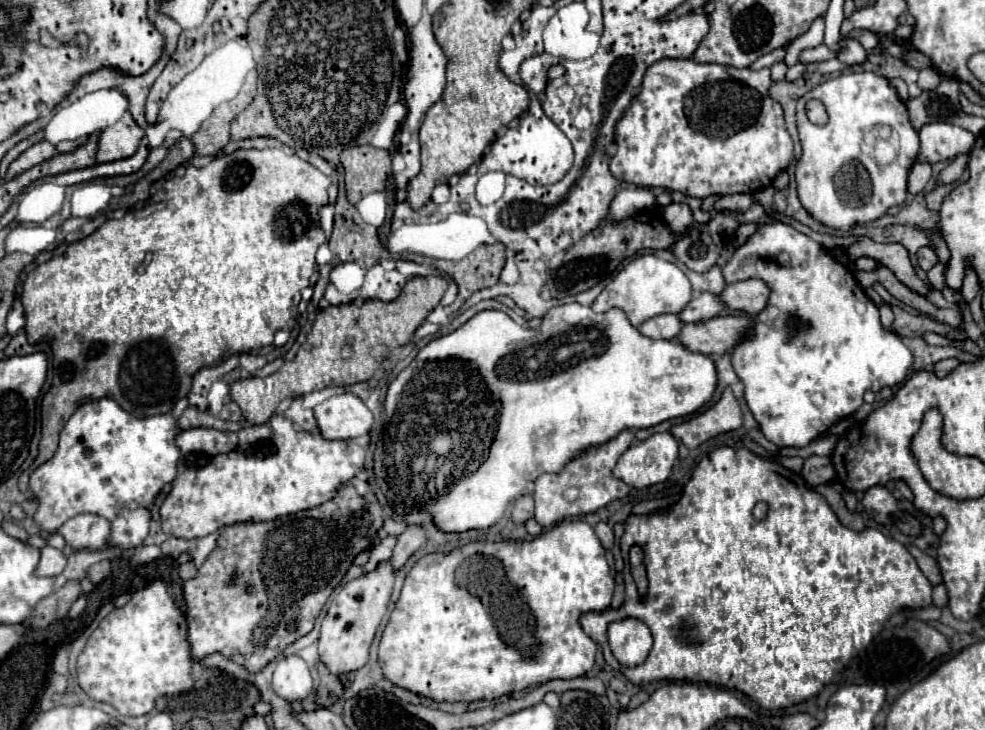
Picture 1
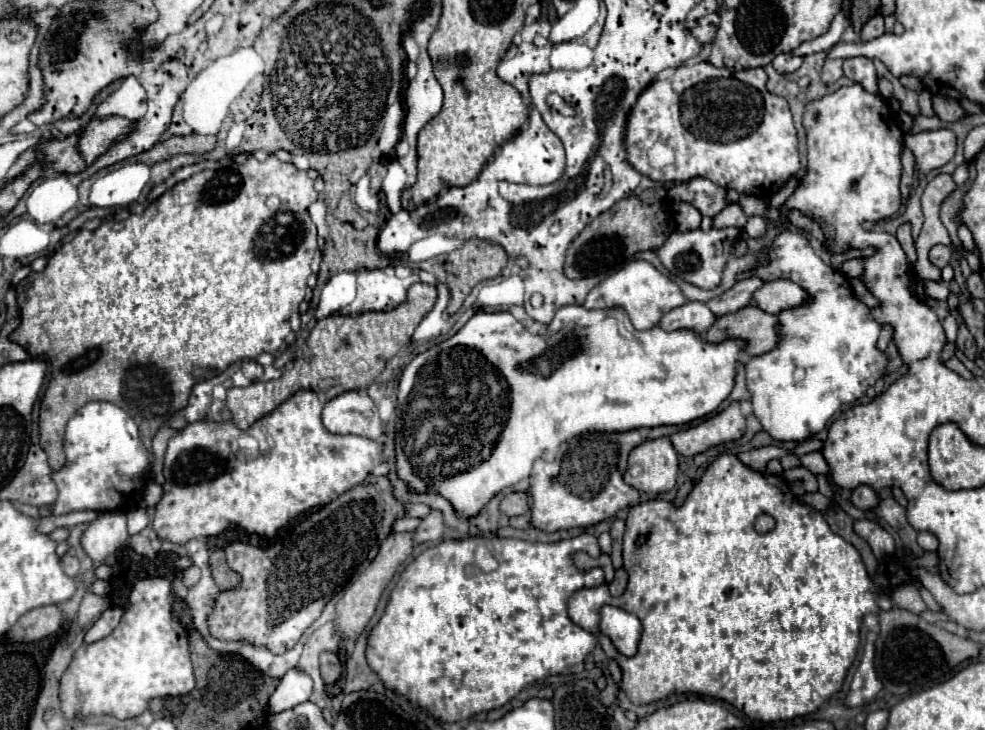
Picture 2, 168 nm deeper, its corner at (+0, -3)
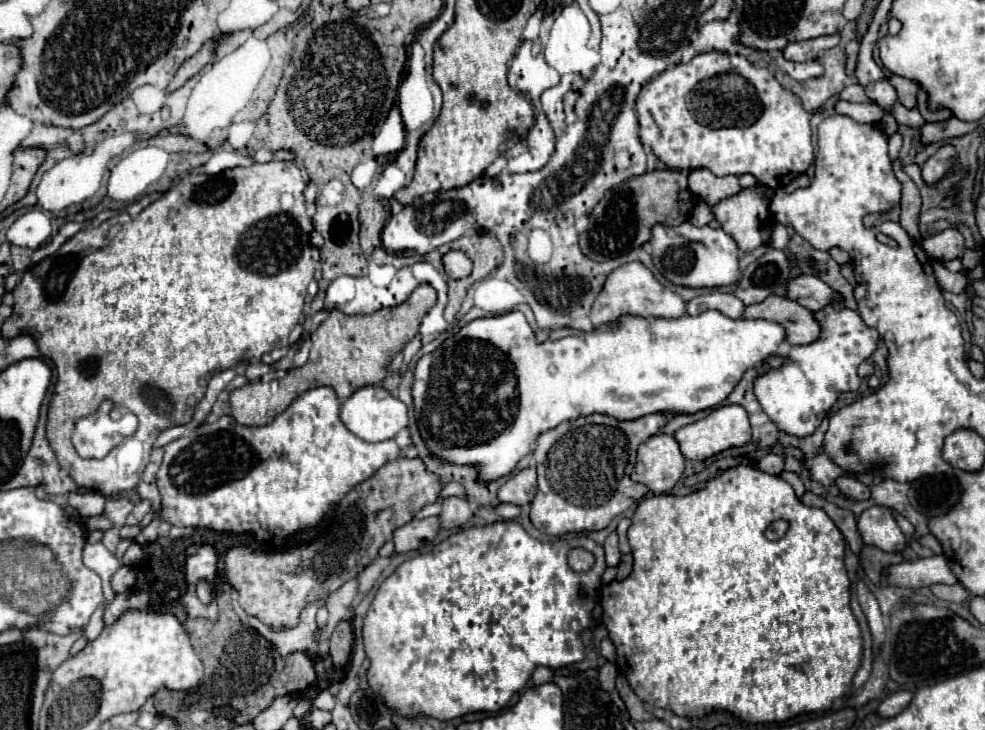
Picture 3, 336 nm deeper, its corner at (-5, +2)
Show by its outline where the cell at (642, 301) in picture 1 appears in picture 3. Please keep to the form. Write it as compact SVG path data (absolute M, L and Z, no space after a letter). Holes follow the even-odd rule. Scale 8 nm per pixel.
M631 261L631 263L617 267L615 271L611 271L607 275L607 281L605 281L601 293L593 303L591 323L593 323L593 327L599 327L609 321L615 321L623 313L631 313L631 315L639 315L639 317L673 319L673 317L681 317L685 313L685 301L681 299L681 295L677 295L669 287L661 285L655 279L655 275L641 261Z

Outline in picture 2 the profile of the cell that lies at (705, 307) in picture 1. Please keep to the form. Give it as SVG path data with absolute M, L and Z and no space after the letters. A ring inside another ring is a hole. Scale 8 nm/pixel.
M750 276L750 278L744 278L744 280L738 280L728 292L724 292L722 296L716 296L708 302L710 310L714 310L714 314L718 316L724 316L724 314L730 314L730 312L736 312L744 306L748 306L752 302L752 296L754 292L764 286L764 280L760 276Z

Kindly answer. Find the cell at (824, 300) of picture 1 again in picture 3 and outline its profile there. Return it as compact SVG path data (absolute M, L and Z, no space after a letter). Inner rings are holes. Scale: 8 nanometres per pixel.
M823 307L815 313L821 335L811 345L795 345L781 367L773 367L755 379L755 397L769 419L787 435L805 437L817 429L819 419L825 419L835 405L839 393L857 391L861 377L857 367L873 355L879 343L879 331L867 327L857 311Z

